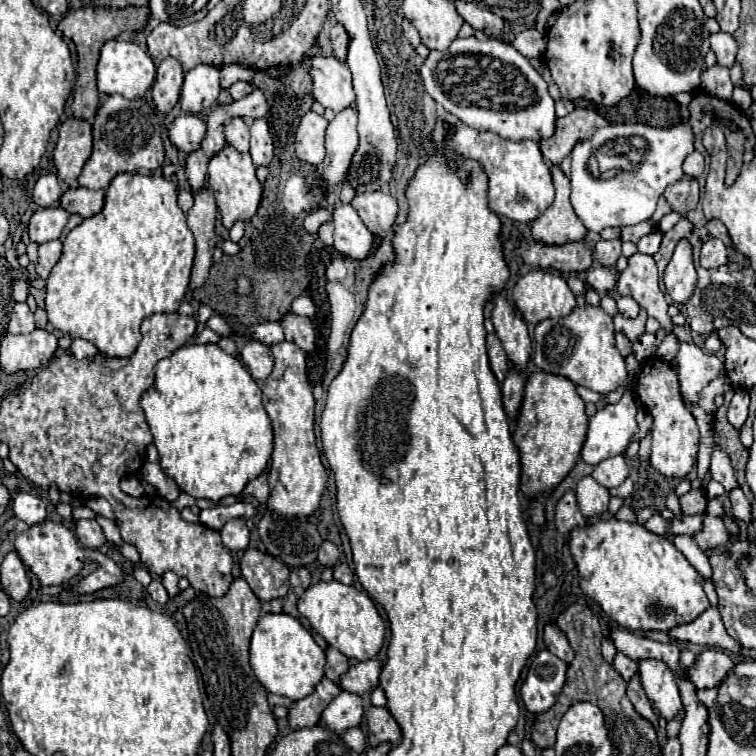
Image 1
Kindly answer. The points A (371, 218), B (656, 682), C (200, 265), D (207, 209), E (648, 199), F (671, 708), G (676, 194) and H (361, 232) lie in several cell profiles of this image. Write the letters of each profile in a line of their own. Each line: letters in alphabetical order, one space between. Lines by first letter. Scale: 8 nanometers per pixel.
A
B F
C D
E
G
H

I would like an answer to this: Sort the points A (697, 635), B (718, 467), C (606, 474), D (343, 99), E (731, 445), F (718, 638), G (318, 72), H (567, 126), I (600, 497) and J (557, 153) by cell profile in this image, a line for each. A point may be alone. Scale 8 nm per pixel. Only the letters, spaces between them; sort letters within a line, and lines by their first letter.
A F
B
C
D G
E
H J
I

